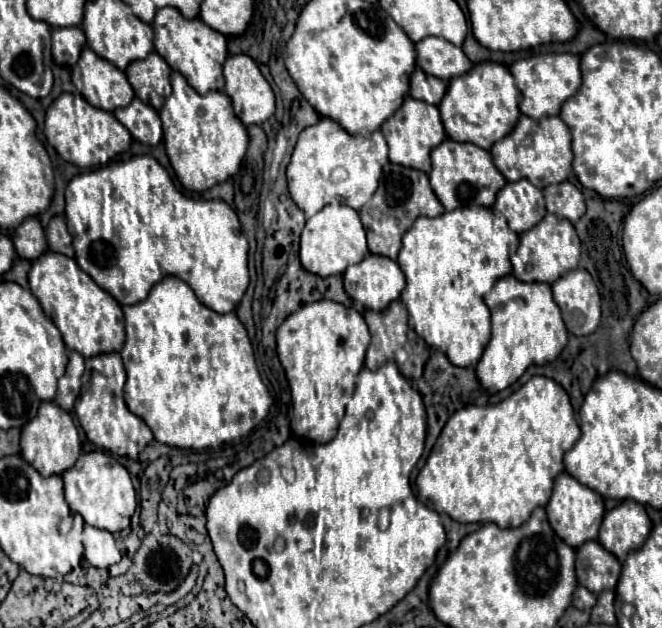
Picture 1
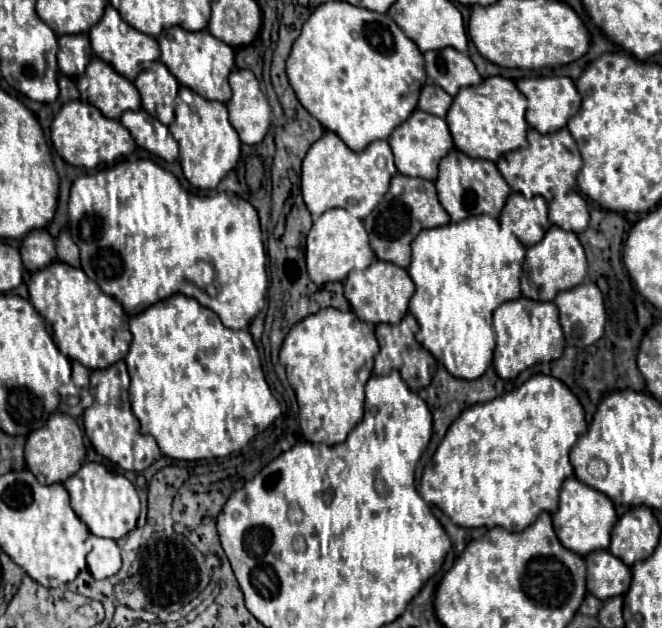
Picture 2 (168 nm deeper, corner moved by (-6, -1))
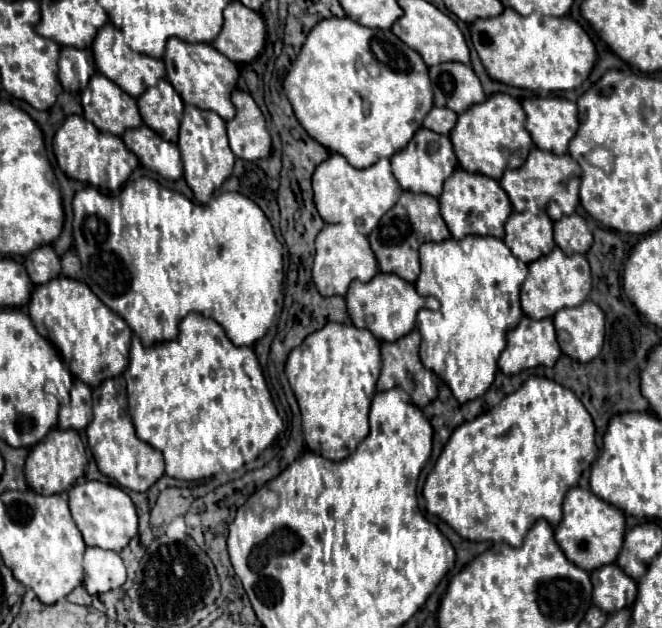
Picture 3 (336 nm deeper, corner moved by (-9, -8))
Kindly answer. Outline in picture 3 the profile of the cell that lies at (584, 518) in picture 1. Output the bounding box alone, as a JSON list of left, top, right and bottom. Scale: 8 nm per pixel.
[555,486,625,572]

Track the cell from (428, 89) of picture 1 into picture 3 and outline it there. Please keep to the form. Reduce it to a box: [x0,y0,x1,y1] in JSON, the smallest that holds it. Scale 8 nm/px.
[423,108,457,136]

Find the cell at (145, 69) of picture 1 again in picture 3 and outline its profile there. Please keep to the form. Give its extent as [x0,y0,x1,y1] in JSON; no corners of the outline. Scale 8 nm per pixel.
[137,80,183,142]

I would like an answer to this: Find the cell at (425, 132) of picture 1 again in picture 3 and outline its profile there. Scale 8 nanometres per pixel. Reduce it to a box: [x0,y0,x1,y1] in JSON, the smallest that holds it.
[391,128,457,198]

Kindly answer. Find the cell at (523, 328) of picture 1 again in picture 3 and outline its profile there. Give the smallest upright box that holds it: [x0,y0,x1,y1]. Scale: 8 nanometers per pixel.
[499,316,561,374]

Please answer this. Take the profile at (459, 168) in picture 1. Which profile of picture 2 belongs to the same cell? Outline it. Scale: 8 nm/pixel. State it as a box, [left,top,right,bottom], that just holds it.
[436,149,510,221]

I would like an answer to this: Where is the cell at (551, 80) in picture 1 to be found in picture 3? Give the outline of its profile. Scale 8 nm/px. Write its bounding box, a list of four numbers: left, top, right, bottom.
[523,98,579,154]

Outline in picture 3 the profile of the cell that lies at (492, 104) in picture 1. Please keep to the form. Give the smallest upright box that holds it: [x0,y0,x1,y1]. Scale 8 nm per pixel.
[451,94,533,180]

